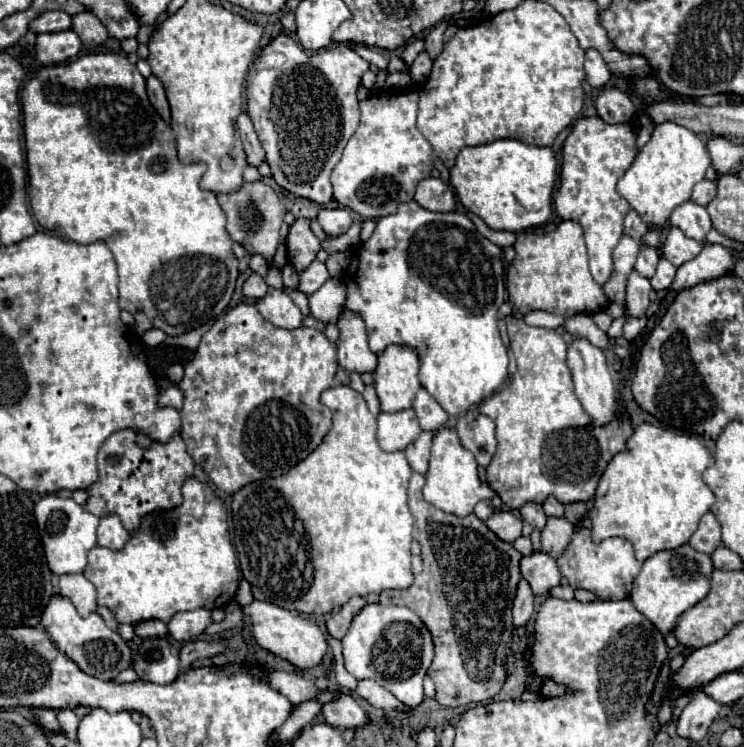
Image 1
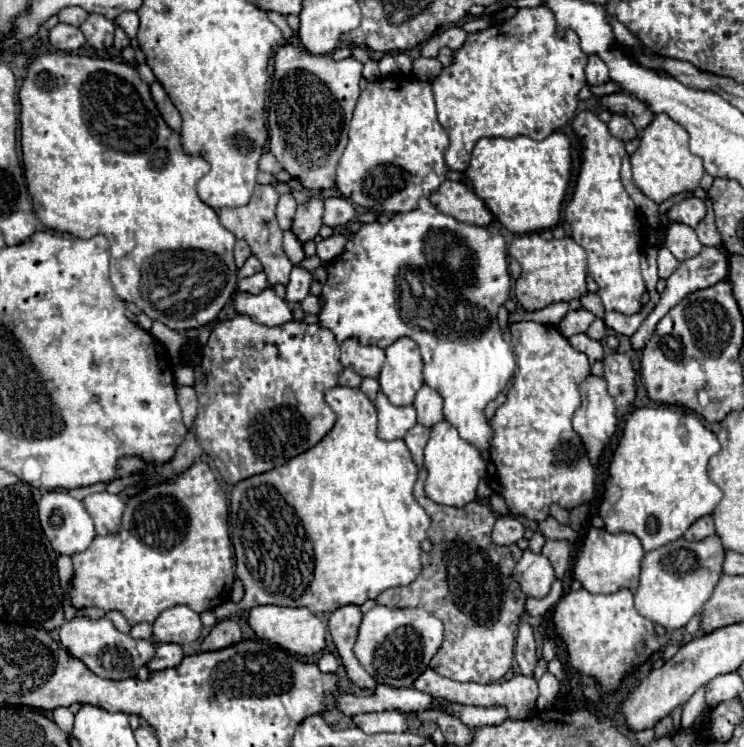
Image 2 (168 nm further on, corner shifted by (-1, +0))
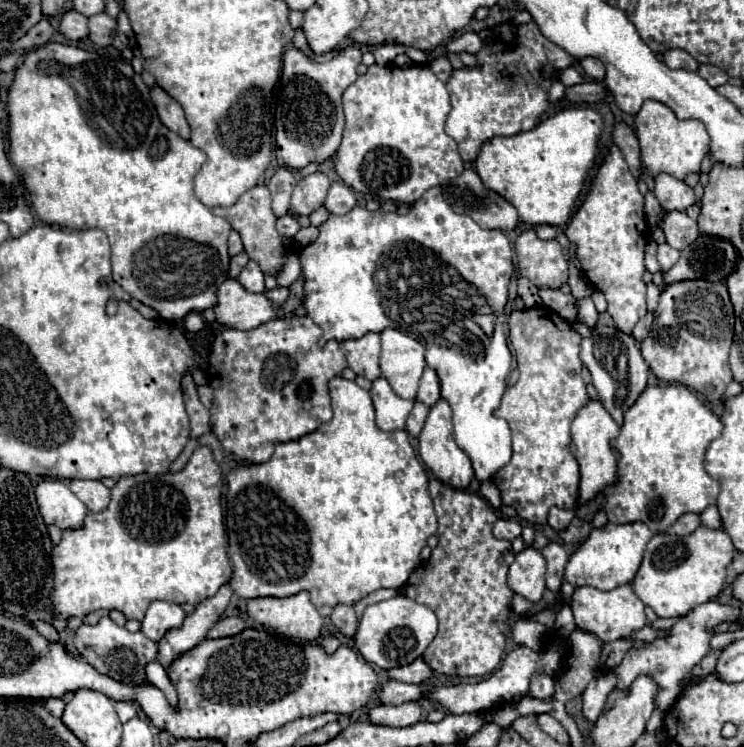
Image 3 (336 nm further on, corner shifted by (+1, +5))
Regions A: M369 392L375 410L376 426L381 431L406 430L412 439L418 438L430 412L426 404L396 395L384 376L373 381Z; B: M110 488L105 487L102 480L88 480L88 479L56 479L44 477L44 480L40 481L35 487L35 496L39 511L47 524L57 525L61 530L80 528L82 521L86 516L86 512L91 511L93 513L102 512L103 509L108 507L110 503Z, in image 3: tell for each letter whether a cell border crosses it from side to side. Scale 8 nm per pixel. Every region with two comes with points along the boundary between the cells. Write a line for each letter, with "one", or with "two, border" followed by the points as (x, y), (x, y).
A: two, border (414, 400), (405, 421), (405, 429)
B: two, border (65, 480), (73, 494), (89, 510)

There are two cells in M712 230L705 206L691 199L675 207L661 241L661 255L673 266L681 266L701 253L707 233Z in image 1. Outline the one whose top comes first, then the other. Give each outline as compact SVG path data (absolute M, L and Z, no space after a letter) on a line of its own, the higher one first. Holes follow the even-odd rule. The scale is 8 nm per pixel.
M691 199L675 207L668 219L668 226L680 228L688 238L704 244L705 237L712 230L711 217L705 206L695 204Z
M667 226L661 241L661 255L669 260L673 266L681 266L688 260L695 258L702 250L702 243L694 238L688 238L680 228Z

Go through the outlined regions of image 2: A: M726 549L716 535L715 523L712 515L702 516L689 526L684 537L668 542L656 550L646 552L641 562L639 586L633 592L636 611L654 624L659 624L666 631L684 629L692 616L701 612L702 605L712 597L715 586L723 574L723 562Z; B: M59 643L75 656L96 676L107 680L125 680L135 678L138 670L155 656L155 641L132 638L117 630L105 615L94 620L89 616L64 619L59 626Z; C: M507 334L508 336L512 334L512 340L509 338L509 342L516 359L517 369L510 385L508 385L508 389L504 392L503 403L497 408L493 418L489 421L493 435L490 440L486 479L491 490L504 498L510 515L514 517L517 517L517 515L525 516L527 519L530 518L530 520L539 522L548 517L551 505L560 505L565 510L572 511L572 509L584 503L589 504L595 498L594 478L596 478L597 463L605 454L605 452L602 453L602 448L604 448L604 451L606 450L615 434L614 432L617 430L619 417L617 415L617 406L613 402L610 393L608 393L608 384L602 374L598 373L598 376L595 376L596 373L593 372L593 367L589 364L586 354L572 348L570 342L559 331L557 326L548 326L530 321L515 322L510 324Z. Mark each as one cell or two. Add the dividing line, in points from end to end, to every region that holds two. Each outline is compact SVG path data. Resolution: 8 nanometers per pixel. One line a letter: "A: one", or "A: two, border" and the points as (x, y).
A: two, border (715, 535), (712, 534), (699, 541), (689, 541), (683, 538)
B: one
C: two, border (592, 372), (578, 385), (580, 403), (571, 423), (583, 442), (587, 456), (596, 465)

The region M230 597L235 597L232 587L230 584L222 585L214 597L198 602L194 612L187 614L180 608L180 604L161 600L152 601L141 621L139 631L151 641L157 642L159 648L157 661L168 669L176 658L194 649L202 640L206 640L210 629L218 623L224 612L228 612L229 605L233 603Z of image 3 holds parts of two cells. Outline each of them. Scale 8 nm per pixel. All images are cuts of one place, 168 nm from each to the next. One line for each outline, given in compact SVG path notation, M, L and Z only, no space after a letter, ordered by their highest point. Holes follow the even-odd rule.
M226 584L222 585L214 597L198 602L194 612L186 614L182 626L170 629L157 641L157 661L168 669L176 658L206 640L210 629L218 623L224 612L228 612L229 605L233 603L230 597L234 598L235 595L230 584Z
M155 600L150 603L141 621L140 632L151 641L160 641L166 632L182 626L186 612L180 604Z

